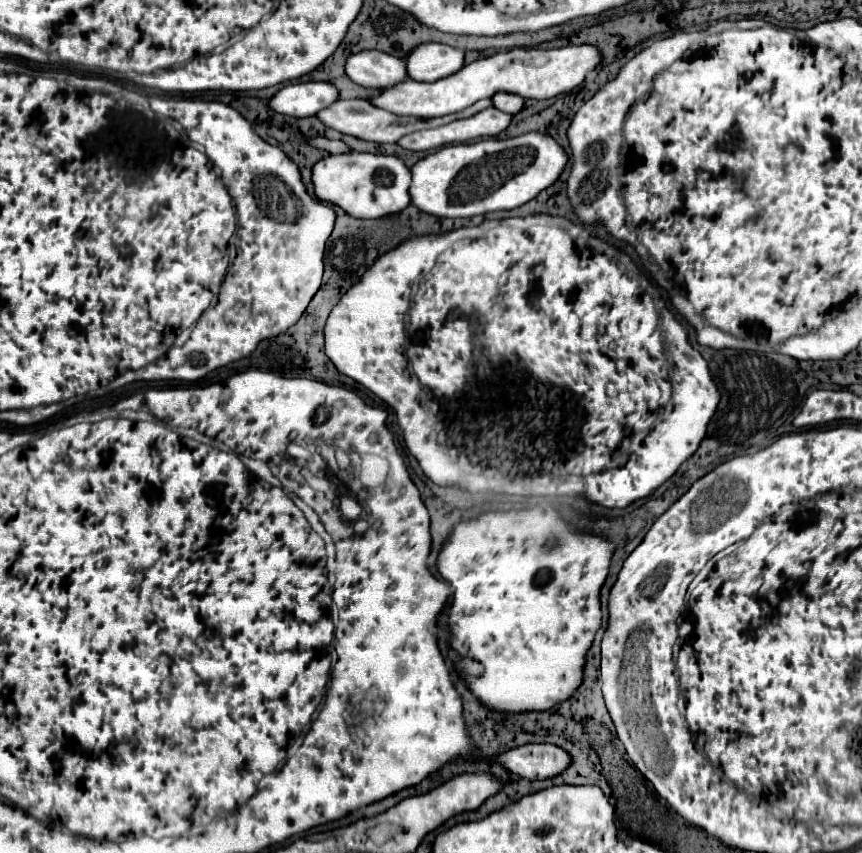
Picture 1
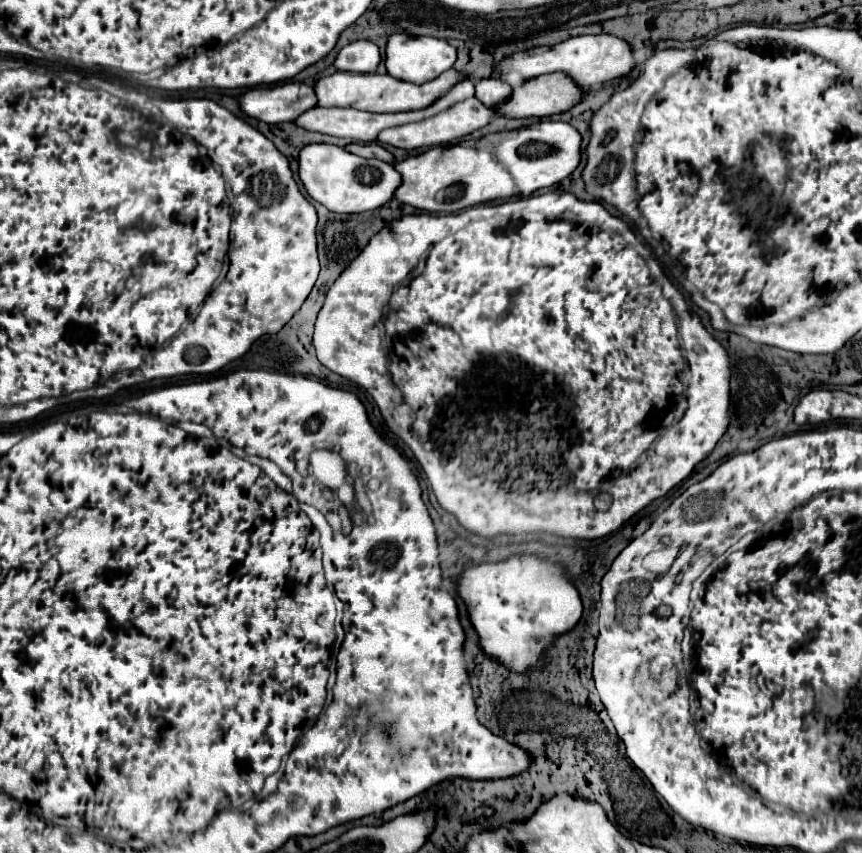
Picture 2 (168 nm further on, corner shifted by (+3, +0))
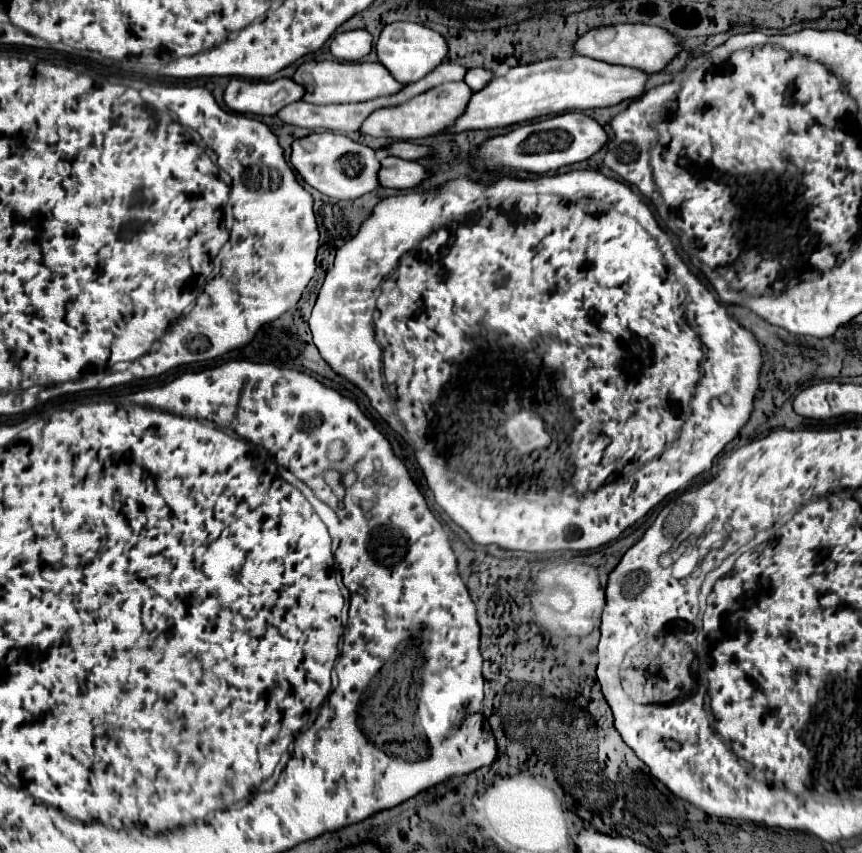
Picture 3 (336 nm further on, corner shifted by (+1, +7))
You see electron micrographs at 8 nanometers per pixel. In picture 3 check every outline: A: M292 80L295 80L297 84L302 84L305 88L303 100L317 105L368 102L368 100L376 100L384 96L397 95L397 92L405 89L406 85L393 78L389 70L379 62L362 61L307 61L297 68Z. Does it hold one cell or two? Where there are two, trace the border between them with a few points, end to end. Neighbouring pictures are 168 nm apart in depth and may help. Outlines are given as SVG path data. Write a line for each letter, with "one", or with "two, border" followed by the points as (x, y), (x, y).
A: one

